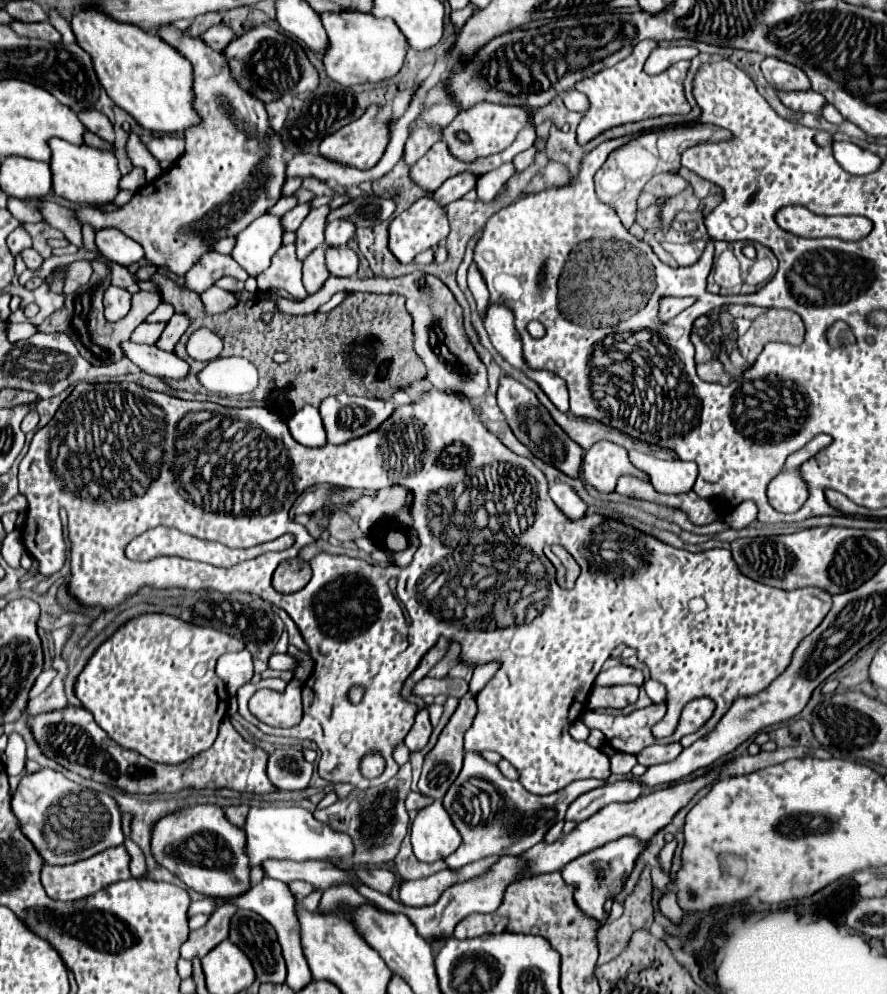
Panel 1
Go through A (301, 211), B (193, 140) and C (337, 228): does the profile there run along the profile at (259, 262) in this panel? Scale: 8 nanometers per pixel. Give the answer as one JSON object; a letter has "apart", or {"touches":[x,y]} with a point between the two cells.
{"A":{"touches":[282,224]},"B":{"touches":[255,220]},"C":"apart"}

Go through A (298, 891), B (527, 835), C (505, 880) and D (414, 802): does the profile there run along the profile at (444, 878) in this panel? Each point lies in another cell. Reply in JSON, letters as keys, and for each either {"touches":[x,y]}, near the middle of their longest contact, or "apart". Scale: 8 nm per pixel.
{"A":"apart","B":{"touches":[470,863]},"C":{"touches":[448,887]},"D":"apart"}

